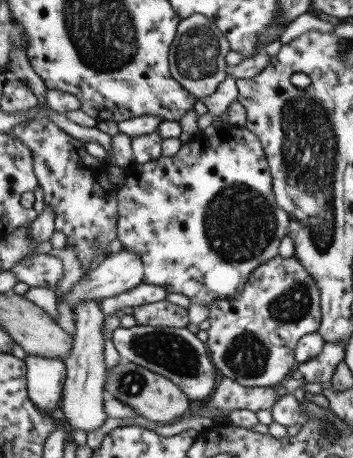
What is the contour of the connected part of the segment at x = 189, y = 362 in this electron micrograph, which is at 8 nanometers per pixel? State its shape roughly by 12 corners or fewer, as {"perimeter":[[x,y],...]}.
{"perimeter":[[113,326],[121,358],[191,401],[215,389],[207,345],[184,328]]}

